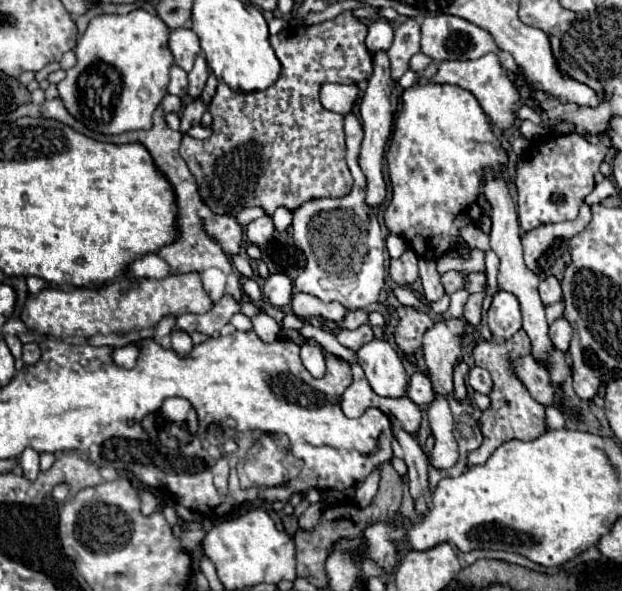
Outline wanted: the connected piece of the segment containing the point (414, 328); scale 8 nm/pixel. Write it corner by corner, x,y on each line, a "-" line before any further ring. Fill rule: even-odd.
401,308
399,310
399,326
395,330
395,342
397,346
407,352
413,354
423,340
423,334
433,326
435,322
427,316
421,314
413,308

